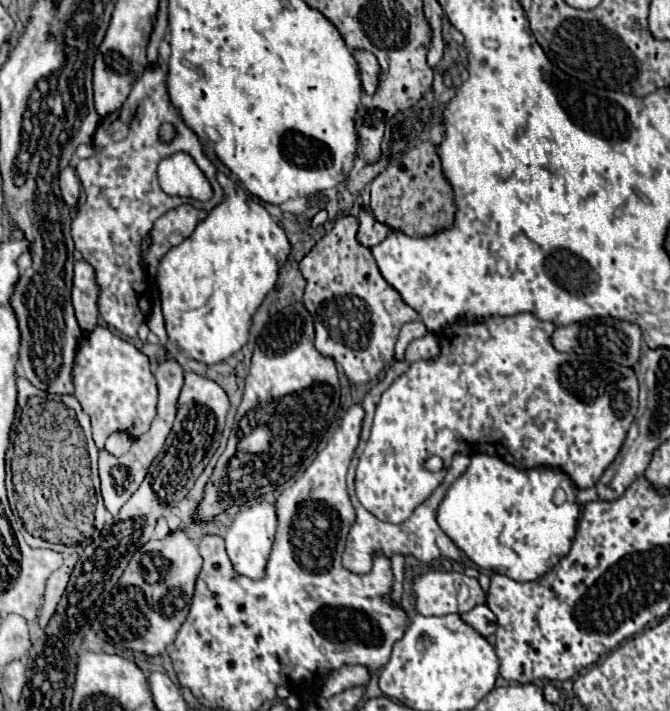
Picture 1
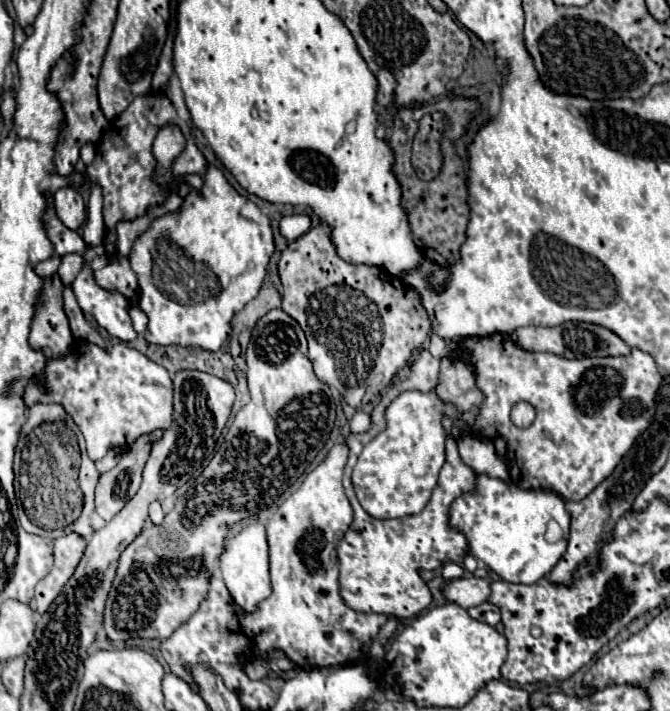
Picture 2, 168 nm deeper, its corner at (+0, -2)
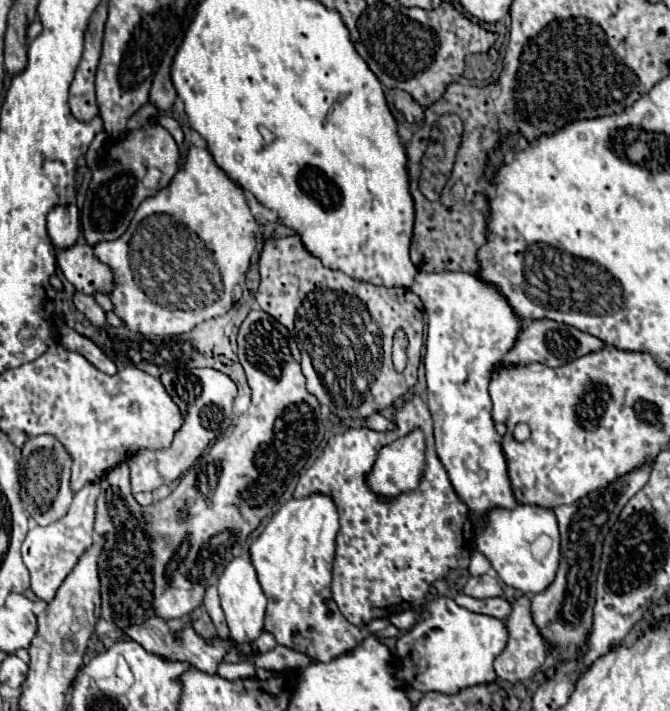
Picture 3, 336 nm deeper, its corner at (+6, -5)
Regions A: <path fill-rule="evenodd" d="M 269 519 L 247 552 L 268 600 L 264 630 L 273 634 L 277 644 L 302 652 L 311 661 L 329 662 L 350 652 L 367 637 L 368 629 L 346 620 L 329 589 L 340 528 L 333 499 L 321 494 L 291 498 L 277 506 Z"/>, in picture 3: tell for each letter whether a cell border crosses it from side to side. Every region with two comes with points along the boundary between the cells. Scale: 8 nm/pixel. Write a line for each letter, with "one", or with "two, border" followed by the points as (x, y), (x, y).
A: one

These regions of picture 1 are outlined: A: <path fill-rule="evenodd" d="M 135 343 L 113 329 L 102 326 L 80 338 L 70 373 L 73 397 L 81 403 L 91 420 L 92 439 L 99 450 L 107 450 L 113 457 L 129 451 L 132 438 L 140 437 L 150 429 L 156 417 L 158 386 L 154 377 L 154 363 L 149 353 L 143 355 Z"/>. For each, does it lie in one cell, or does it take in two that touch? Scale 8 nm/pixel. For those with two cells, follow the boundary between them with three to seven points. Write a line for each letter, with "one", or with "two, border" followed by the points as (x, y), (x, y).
A: two, border (131, 438), (124, 431), (115, 431), (105, 440), (104, 449)

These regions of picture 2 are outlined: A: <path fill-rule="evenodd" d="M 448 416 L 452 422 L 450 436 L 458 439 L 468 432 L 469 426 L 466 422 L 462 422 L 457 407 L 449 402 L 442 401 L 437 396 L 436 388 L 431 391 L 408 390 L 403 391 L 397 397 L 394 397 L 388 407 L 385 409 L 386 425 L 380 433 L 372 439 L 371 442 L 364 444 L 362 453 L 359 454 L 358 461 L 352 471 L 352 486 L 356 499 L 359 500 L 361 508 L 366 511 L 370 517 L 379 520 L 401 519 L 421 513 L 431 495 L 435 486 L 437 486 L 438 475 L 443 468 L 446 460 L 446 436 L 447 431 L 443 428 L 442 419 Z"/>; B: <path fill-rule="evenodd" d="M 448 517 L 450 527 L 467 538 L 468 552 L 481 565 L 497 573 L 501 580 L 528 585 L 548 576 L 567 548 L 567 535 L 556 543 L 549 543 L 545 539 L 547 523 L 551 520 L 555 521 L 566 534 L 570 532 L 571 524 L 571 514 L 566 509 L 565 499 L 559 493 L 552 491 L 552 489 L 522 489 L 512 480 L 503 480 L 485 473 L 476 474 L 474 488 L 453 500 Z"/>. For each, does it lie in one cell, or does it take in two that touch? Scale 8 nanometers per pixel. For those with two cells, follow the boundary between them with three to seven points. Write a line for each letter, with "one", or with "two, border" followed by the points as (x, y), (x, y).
A: one
B: one

